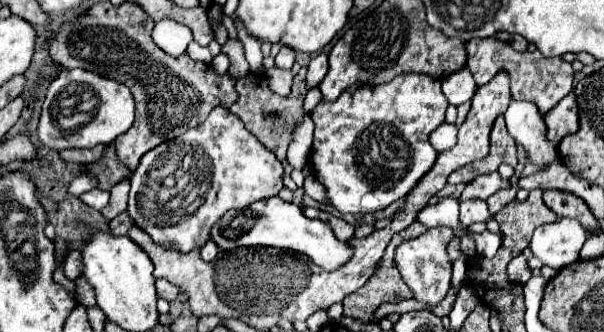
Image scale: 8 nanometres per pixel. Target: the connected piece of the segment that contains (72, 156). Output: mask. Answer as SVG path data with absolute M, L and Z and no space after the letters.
M95 146L93 150L79 150L79 148L73 148L73 150L61 150L59 156L61 156L65 162L91 164L91 162L97 162L97 158L101 158L103 148L105 148L105 146Z

